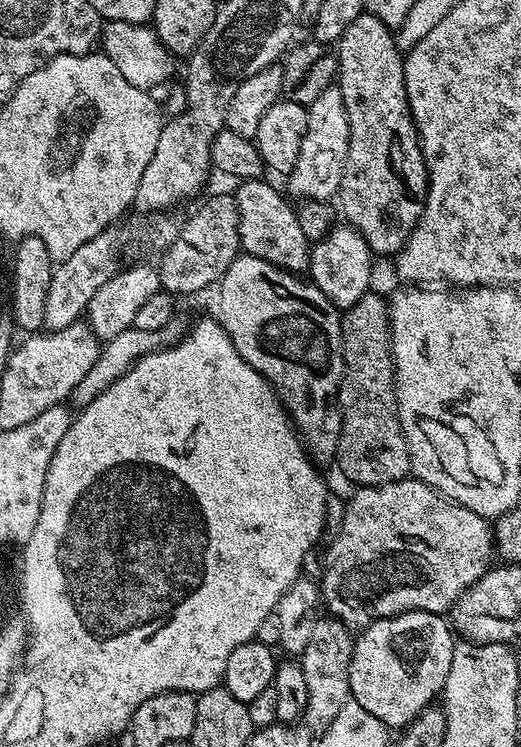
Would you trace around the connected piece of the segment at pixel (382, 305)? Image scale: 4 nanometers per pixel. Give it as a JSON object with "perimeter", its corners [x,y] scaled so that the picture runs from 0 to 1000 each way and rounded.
{"perimeter":[[[708,388],[679,410],[658,414],[653,426],[653,467],[660,481],[660,503],[653,507],[653,527],[649,539],[653,544],[653,585],[645,598],[643,625],[653,625],[653,632],[668,643],[678,643],[678,649],[693,653],[724,653],[735,648],[754,648],[766,643],[777,641],[785,636],[787,622],[783,620],[783,593],[775,585],[775,577],[768,569],[768,556],[764,554],[764,538],[760,537],[760,491],[752,487],[752,443],[745,430],[745,404],[733,395],[727,396],[722,388]]]}

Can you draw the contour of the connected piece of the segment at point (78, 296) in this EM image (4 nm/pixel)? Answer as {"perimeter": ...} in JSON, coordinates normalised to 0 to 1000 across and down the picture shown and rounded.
{"perimeter":[[[217,303],[196,308],[173,324],[150,329],[134,345],[113,349],[100,360],[96,372],[96,388],[88,394],[88,426],[84,439],[96,444],[123,442],[136,434],[148,432],[167,419],[173,410],[173,399],[211,378],[223,365],[232,363],[230,341],[238,337],[238,331],[253,321],[253,311],[246,305]]]}

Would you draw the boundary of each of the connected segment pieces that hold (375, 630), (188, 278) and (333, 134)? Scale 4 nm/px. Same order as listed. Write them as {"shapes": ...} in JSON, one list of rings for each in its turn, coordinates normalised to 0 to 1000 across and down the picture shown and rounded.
{"shapes":[[[[774,819],[733,827],[681,853],[672,886],[674,936],[752,977],[774,977],[852,925],[871,846],[850,823]]],[[[451,261],[438,262],[407,262],[401,268],[386,266],[384,274],[376,278],[376,285],[363,292],[355,300],[344,301],[336,319],[322,324],[321,332],[313,333],[315,343],[303,352],[303,363],[307,365],[307,384],[317,391],[330,392],[340,399],[351,396],[369,396],[374,391],[384,391],[390,386],[399,386],[417,379],[430,363],[441,356],[441,351],[449,351],[455,343],[463,341],[461,315],[457,313],[457,276],[453,274]]],[[[628,115],[587,143],[587,179],[580,185],[580,201],[572,201],[572,217],[564,217],[564,228],[551,232],[551,256],[560,256],[576,268],[635,269],[653,256],[656,228],[664,222],[664,201],[672,195],[664,137],[656,137],[651,116]]]]}

